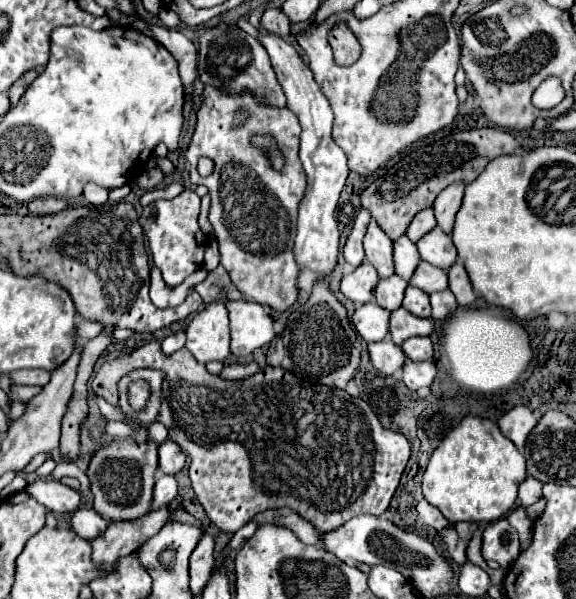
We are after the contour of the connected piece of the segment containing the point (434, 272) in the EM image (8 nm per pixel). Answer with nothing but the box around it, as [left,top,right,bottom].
[409,262,447,294]

